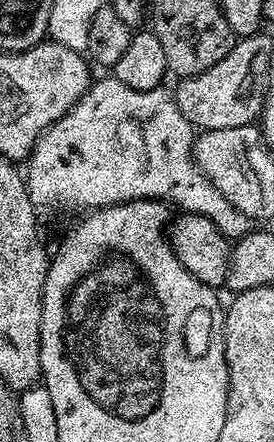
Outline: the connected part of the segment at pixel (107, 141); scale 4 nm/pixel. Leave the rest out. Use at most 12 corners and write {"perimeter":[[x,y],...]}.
{"perimeter":[[112,76],[38,138],[39,210],[177,203],[254,231],[164,87]]}

